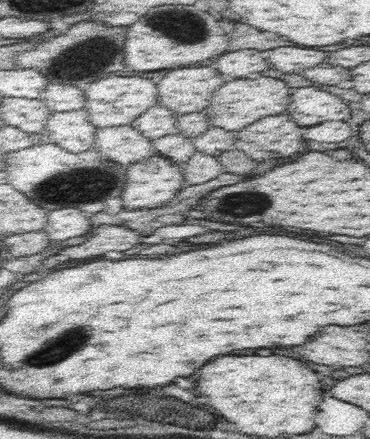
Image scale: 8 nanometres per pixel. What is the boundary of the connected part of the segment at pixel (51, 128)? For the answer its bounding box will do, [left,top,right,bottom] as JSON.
[41,107,96,153]

